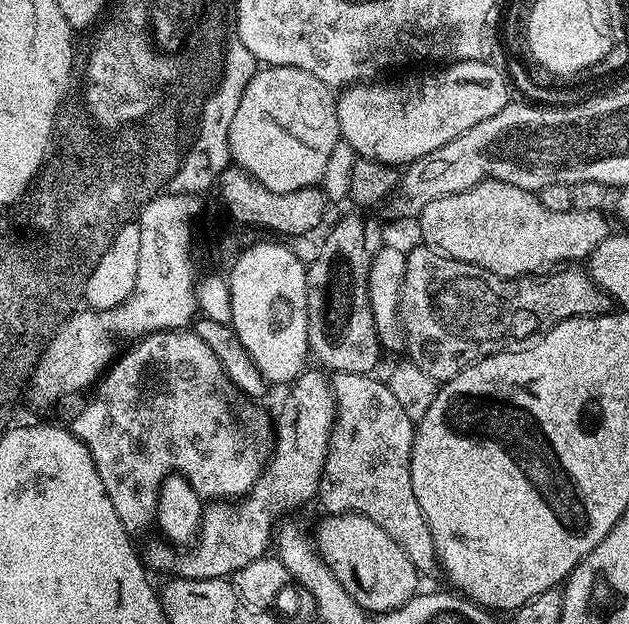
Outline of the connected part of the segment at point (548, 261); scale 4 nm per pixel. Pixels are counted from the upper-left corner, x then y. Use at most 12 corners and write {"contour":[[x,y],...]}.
{"contour":[[486,178],[429,201],[422,242],[503,279],[590,257],[603,211]]}

